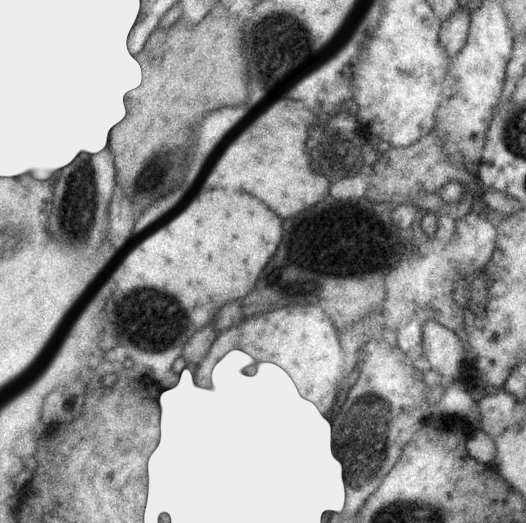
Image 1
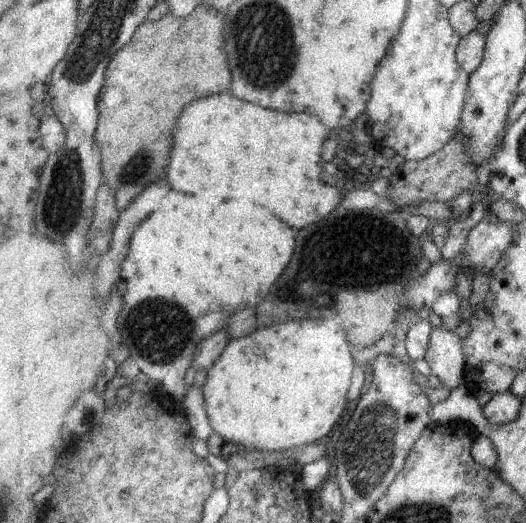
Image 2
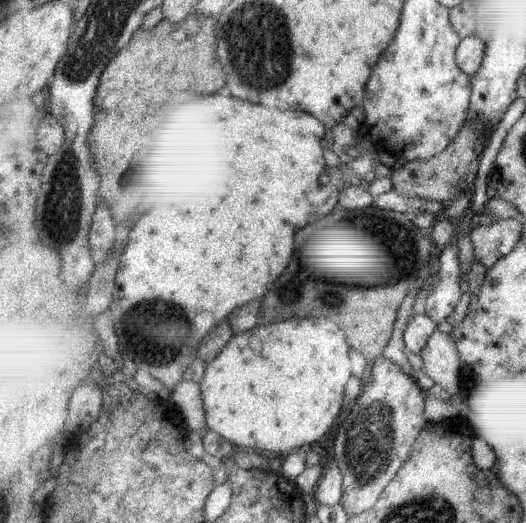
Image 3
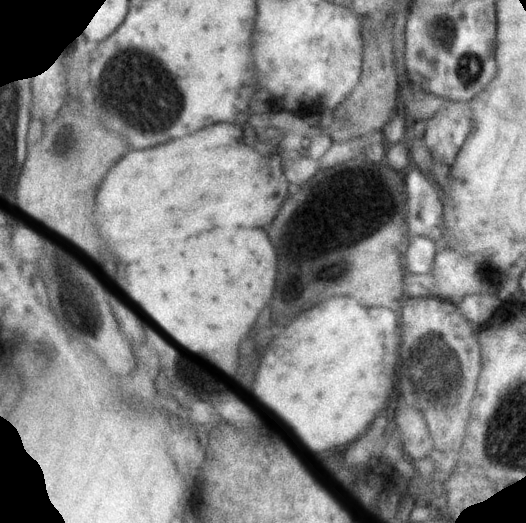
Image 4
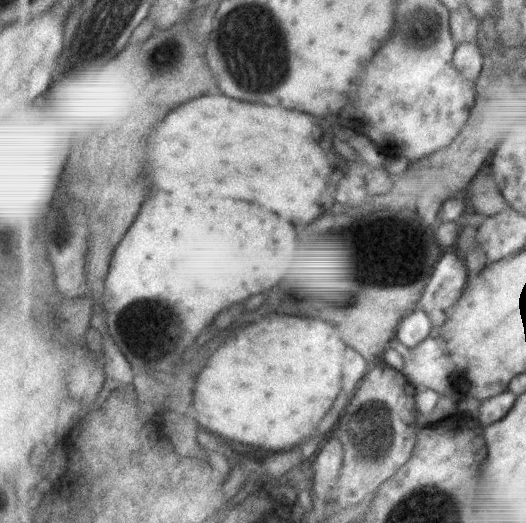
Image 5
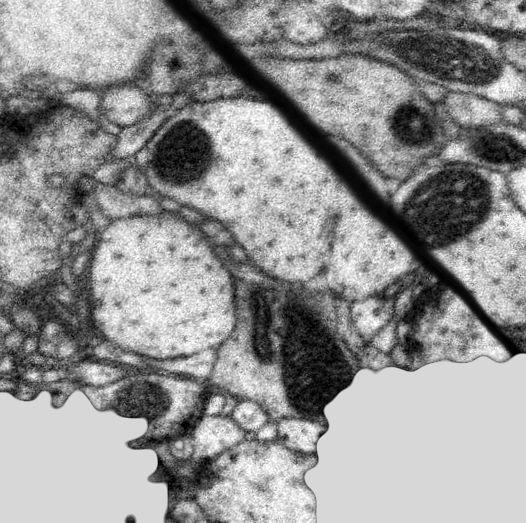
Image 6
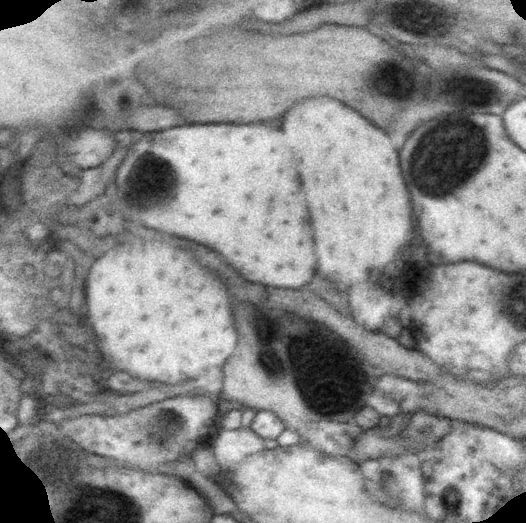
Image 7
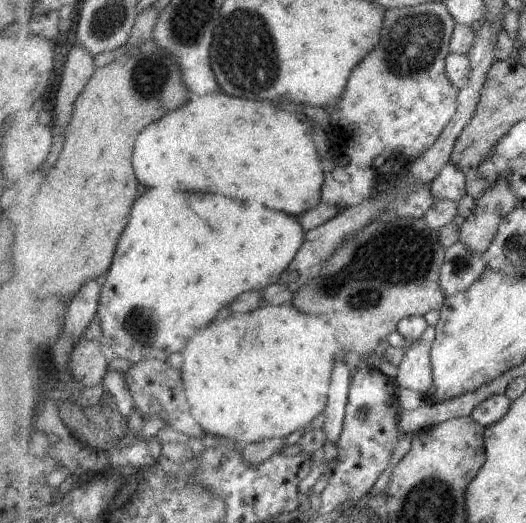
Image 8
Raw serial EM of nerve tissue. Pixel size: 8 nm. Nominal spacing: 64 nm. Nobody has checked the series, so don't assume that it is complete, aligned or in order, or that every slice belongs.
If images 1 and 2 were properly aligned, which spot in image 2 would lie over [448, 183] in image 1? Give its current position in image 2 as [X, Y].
[460, 194]

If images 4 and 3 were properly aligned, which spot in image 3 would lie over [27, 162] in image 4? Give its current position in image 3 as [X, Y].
[123, 52]

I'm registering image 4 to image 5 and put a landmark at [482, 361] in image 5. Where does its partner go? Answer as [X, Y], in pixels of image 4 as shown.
[495, 248]

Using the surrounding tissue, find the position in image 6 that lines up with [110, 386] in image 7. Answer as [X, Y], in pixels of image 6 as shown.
[95, 354]

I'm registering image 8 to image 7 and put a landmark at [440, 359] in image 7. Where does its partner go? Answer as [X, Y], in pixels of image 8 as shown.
[427, 144]

